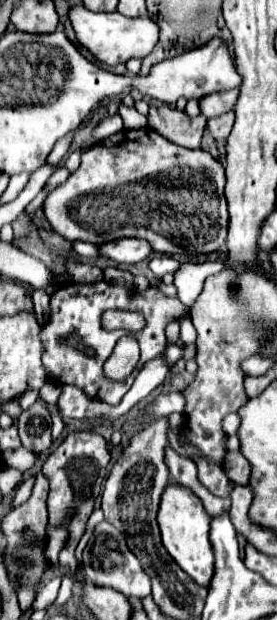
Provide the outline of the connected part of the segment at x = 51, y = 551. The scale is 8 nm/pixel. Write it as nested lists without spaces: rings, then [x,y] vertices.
[[[48,528],[48,546],[46,546],[46,558],[54,566],[58,562],[58,552],[68,540],[68,532],[64,528]]]

